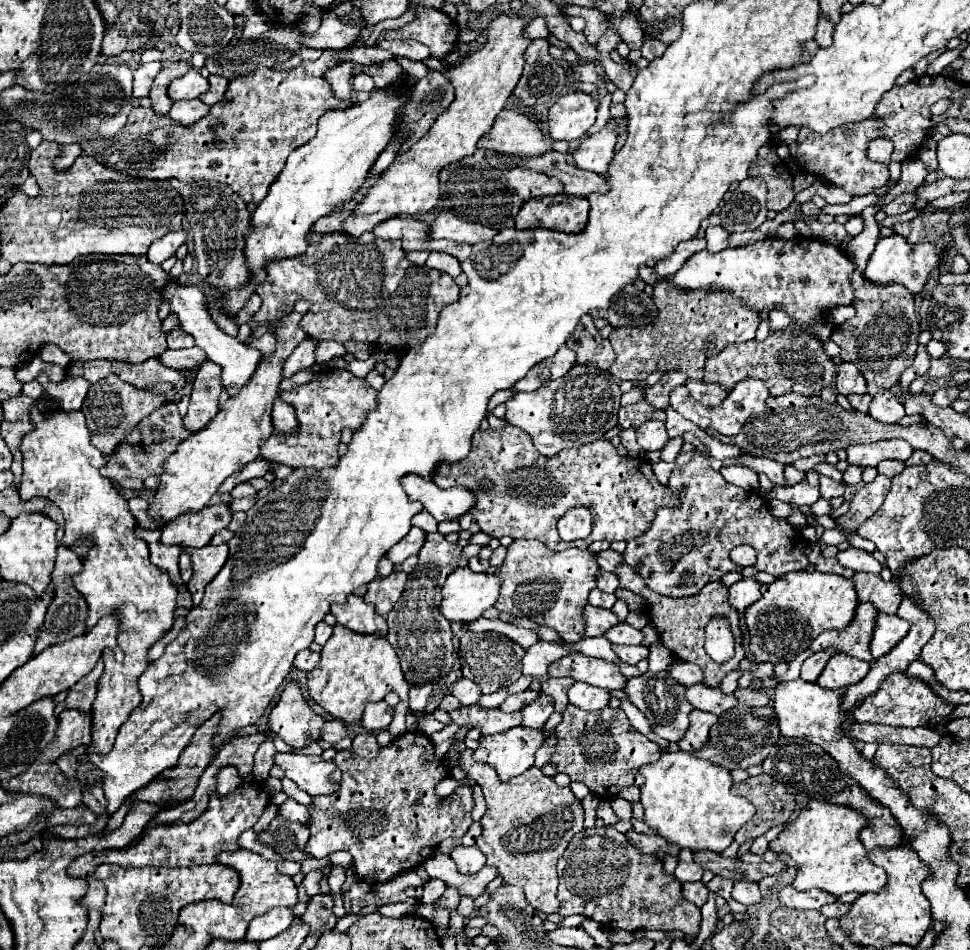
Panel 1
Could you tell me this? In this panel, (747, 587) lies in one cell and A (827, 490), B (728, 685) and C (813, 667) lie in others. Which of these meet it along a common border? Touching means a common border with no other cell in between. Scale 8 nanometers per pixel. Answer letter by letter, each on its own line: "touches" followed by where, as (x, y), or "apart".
A: apart
B: apart
C: apart

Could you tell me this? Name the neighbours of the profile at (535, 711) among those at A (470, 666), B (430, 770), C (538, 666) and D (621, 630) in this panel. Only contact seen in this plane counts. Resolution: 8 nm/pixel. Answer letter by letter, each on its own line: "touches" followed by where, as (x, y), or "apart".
A: apart
B: apart
C: apart
D: apart

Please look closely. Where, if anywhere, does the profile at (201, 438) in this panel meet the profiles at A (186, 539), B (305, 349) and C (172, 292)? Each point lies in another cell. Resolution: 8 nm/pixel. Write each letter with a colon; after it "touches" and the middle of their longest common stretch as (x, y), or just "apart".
A: touches (182, 514)
B: touches (289, 355)
C: touches (249, 378)

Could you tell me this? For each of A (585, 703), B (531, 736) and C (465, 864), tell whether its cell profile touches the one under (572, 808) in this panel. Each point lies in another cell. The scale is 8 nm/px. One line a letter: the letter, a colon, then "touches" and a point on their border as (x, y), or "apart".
A: apart
B: touches (496, 771)
C: touches (482, 853)

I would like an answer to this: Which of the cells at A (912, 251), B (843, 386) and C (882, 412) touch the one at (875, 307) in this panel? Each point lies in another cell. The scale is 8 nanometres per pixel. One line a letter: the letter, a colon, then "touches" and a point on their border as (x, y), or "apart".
A: touches (887, 284)
B: touches (859, 371)
C: touches (883, 390)

